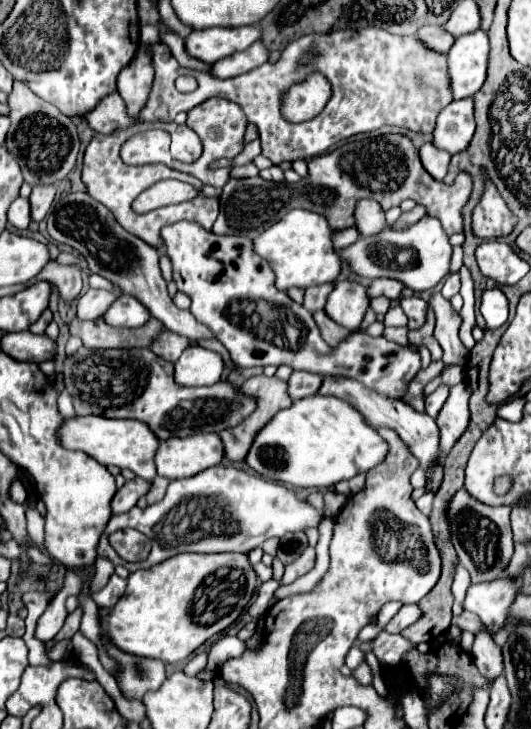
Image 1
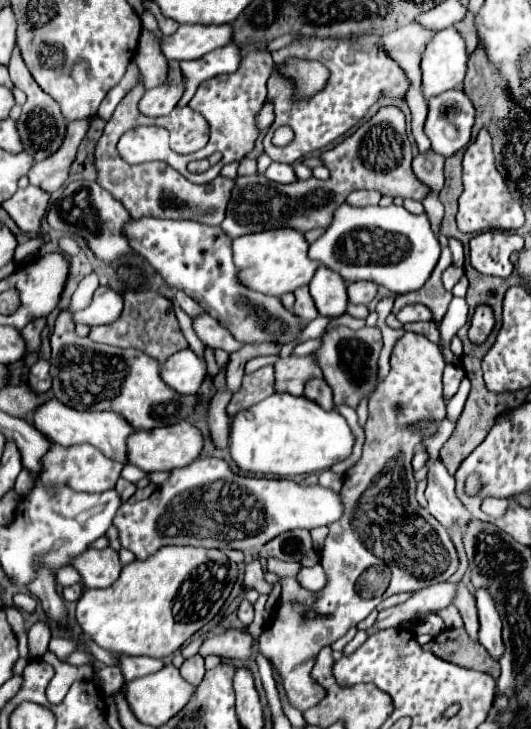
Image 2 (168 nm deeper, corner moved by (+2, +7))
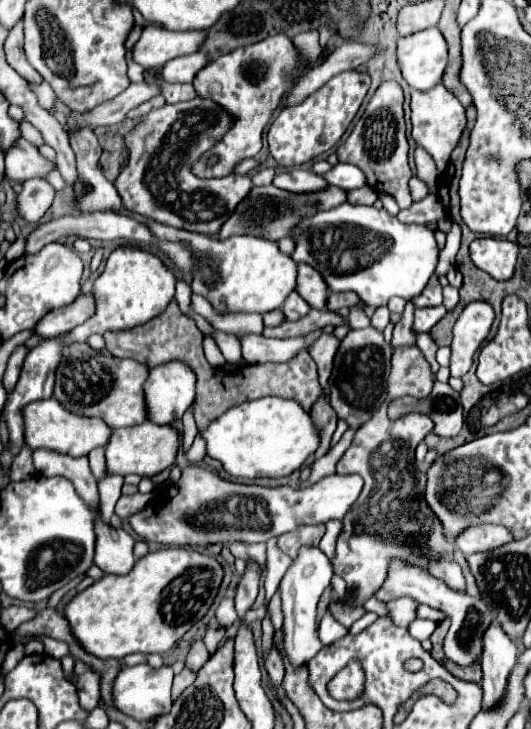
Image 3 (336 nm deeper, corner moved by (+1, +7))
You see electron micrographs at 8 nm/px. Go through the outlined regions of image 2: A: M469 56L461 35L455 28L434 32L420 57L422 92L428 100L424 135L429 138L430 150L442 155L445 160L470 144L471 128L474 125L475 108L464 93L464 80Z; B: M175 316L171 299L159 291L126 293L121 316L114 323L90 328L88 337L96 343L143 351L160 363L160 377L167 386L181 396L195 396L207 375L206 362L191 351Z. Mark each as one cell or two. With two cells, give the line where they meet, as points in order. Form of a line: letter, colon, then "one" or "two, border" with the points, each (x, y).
A: two, border (463, 90), (456, 87), (449, 88), (427, 99)
B: two, border (188, 348), (177, 350), (160, 364)

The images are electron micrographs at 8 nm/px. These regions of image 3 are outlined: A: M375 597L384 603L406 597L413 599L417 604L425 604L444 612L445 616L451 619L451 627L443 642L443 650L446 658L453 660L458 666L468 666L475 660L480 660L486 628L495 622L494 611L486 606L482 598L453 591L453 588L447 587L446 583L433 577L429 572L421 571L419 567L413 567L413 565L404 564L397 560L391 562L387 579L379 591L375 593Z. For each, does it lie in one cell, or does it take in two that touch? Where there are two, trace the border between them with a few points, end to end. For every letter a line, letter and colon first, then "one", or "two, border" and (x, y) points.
A: one

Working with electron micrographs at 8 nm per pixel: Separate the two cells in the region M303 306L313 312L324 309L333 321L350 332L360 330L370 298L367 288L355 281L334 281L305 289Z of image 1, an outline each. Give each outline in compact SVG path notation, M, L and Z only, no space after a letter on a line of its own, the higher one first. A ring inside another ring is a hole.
M336 280L334 284L335 288L329 294L324 312L346 330L360 330L365 312L370 307L367 288L350 280Z
M329 282L322 285L310 286L305 289L303 306L313 312L315 310L325 309L329 294L335 288L334 282Z

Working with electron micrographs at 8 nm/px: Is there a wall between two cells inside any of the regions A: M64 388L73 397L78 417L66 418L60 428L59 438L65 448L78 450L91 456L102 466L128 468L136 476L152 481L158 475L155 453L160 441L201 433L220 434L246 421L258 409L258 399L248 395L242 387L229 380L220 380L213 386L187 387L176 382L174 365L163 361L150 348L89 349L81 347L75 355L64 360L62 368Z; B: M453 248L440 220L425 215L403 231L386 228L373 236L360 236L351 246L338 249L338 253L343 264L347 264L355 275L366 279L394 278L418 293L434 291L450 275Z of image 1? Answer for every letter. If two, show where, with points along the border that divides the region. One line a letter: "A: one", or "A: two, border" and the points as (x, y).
A: two, border (78, 416), (96, 414), (104, 417), (138, 419), (144, 421), (160, 440)
B: one

